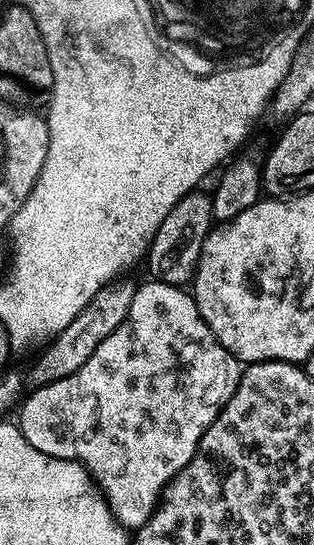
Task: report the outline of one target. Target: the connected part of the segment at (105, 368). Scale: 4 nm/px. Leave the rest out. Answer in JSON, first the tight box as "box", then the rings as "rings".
{"box":[18,281,242,529],"rings":[[[159,281],[147,282],[133,290],[132,300],[124,319],[100,342],[98,349],[94,349],[94,353],[90,353],[90,357],[85,363],[74,373],[61,379],[55,379],[52,383],[46,383],[43,387],[35,388],[31,392],[33,395],[21,405],[20,419],[18,418],[20,432],[23,433],[27,443],[34,445],[34,449],[54,456],[56,459],[86,461],[97,488],[104,492],[104,497],[108,500],[108,508],[112,510],[113,517],[125,529],[139,529],[151,517],[168,482],[175,477],[177,471],[182,470],[192,460],[204,431],[214,421],[214,417],[223,407],[224,402],[236,392],[236,383],[240,379],[242,370],[237,359],[214,338],[212,330],[205,325],[204,319],[198,313],[191,294],[183,286],[175,287]]]}

